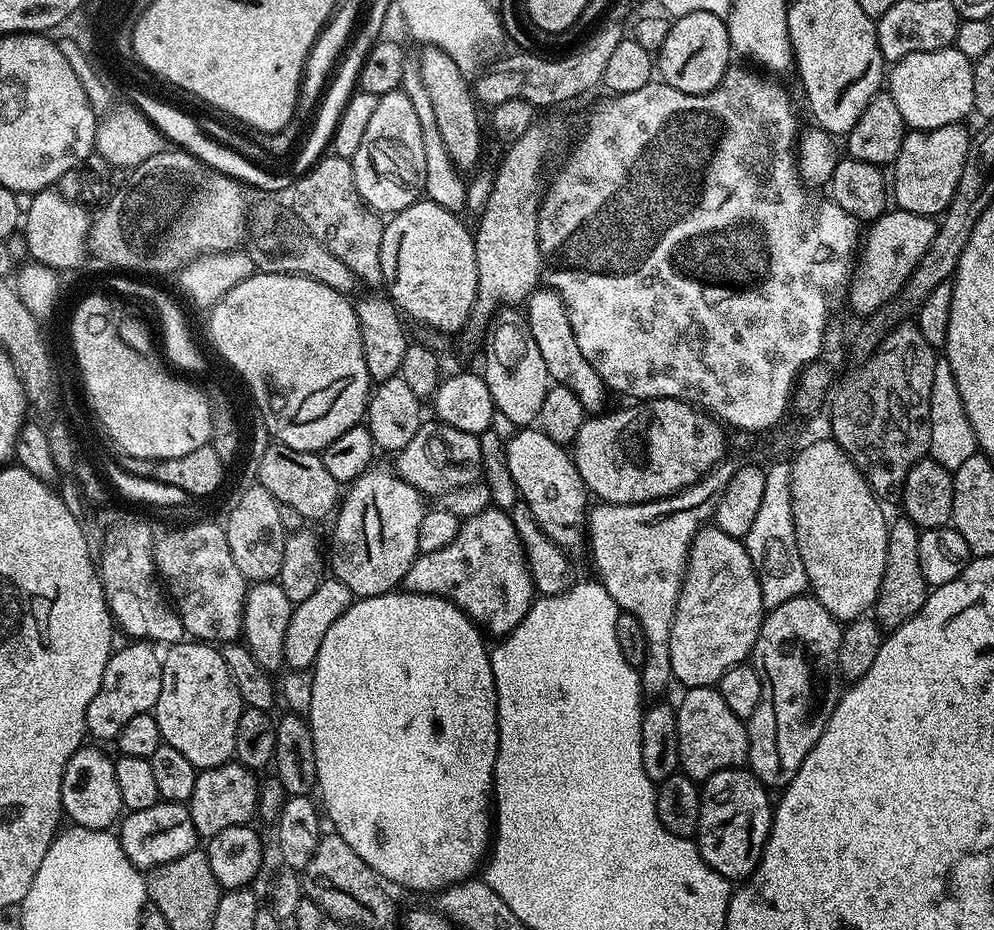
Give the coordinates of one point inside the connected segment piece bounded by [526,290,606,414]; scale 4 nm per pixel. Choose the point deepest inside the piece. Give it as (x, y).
(564, 363)

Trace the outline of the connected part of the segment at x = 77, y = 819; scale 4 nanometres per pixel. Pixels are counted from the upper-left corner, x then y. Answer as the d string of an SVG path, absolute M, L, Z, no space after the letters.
M82 746L70 758L70 762L66 762L66 770L62 774L62 806L64 807L63 815L72 819L71 823L78 828L99 828L108 830L113 827L121 819L124 803L122 802L122 794L118 794L118 778L116 777L116 765L113 757L107 756L103 752L103 747L92 746L96 748L88 748Z

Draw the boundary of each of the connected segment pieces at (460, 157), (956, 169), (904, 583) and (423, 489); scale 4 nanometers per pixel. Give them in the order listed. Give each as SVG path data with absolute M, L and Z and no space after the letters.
M424 46L420 49L418 71L422 86L426 86L426 91L430 94L434 119L438 122L438 134L442 134L442 144L458 168L472 168L480 158L480 118L476 114L477 101L473 89L472 92L468 89L469 77L456 65L454 58L450 58L450 54L441 48Z
M959 122L905 135L902 150L898 150L896 163L890 168L890 196L899 211L936 218L948 209L968 157L970 132L964 126Z
M907 518L893 519L888 526L888 549L886 550L886 570L882 574L882 586L874 605L874 619L881 629L895 630L901 628L910 618L914 618L922 610L930 591L930 585L924 580L924 575L918 562L918 542L921 529L917 528Z
M435 418L425 419L418 426L418 434L406 442L403 450L395 453L395 475L422 494L442 494L450 488L475 484L481 479L480 440L475 432L458 430L458 426L450 426Z

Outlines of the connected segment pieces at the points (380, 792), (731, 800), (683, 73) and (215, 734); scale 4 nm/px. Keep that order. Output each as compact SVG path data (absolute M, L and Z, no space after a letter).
M407 590L366 596L353 602L330 626L311 669L312 693L306 723L312 731L314 742L319 803L326 813L327 823L329 820L336 827L333 828L335 835L340 836L342 842L346 842L346 846L350 846L350 850L354 850L354 854L358 854L358 858L362 858L362 862L366 862L366 866L373 868L381 881L389 885L401 884L416 892L447 889L457 882L467 881L475 873L472 871L479 866L484 851L485 856L489 851L490 837L494 832L490 809L494 804L494 769L500 749L500 731L496 713L496 679L492 673L490 648L489 645L484 645L478 631L477 625L460 608L441 596L426 596Z
M744 766L727 768L703 781L698 830L694 839L700 848L700 856L703 860L715 872L725 876L727 880L733 882L747 881L748 877L756 871L761 858L764 857L764 848L768 845L768 835L772 829L774 815L774 804L773 801L768 801L768 795L770 795L769 789L761 784L760 779L752 775L751 771Z
M695 12L677 16L669 23L666 42L662 42L654 64L659 79L674 86L674 90L682 90L686 94L706 94L723 80L724 72L730 66L728 56L732 55L725 17L709 12Z
M181 642L171 645L163 653L162 690L154 709L160 738L163 743L174 746L174 750L178 750L198 770L222 766L235 757L238 718L245 707L228 663L224 661L224 652L219 647L205 642Z

